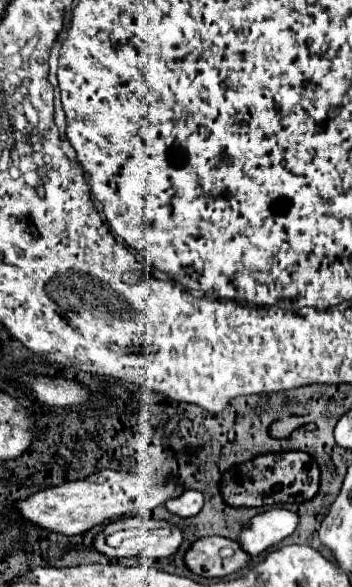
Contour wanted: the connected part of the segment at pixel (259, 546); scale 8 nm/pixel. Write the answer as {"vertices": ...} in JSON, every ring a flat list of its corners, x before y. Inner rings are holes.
{"vertices":[[271,509,255,515,249,525,241,531,239,543,249,555,259,555,269,547,281,543,297,529,299,517,287,509]]}

